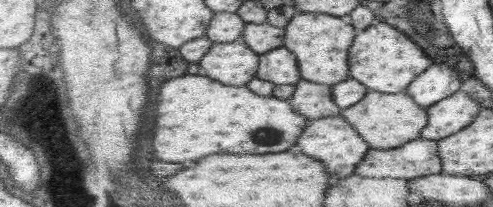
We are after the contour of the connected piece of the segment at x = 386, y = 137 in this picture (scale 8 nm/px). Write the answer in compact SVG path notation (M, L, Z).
M370 90L369 94L356 106L341 113L370 143L374 149L399 148L420 139L429 126L429 108L422 107L409 93L384 93Z

